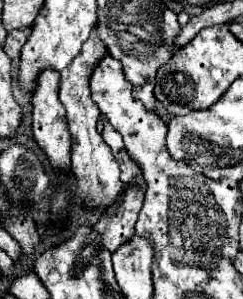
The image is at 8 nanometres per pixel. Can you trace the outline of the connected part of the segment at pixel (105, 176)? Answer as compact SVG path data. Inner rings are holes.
M93 31L91 37L85 41L81 53L73 59L69 69L63 69L61 73L61 91L59 99L63 107L67 109L67 125L71 131L71 167L79 179L79 195L85 199L87 207L103 207L107 209L111 203L115 203L123 193L123 183L119 179L119 165L115 163L115 157L109 149L109 145L103 141L101 133L97 131L99 121L99 107L93 103L89 95L89 75L91 69L107 55L105 43L97 37Z

